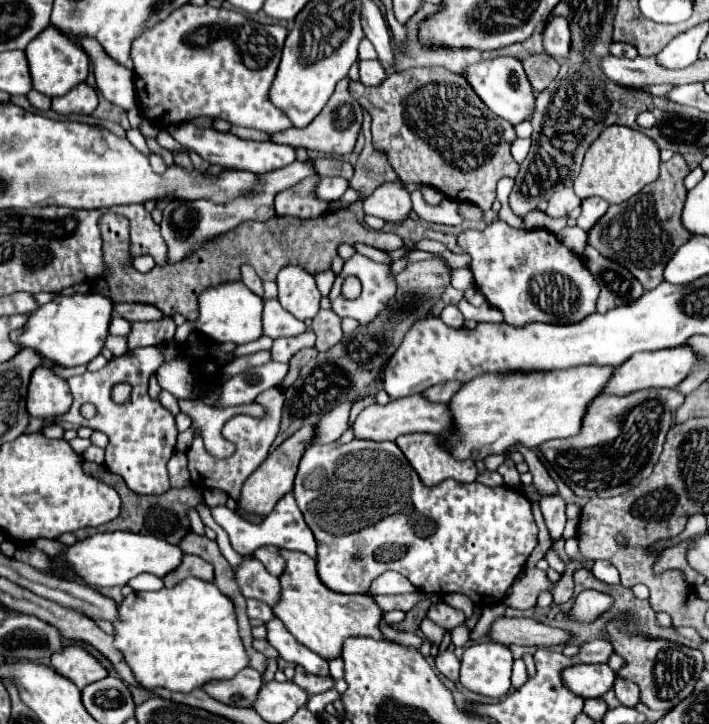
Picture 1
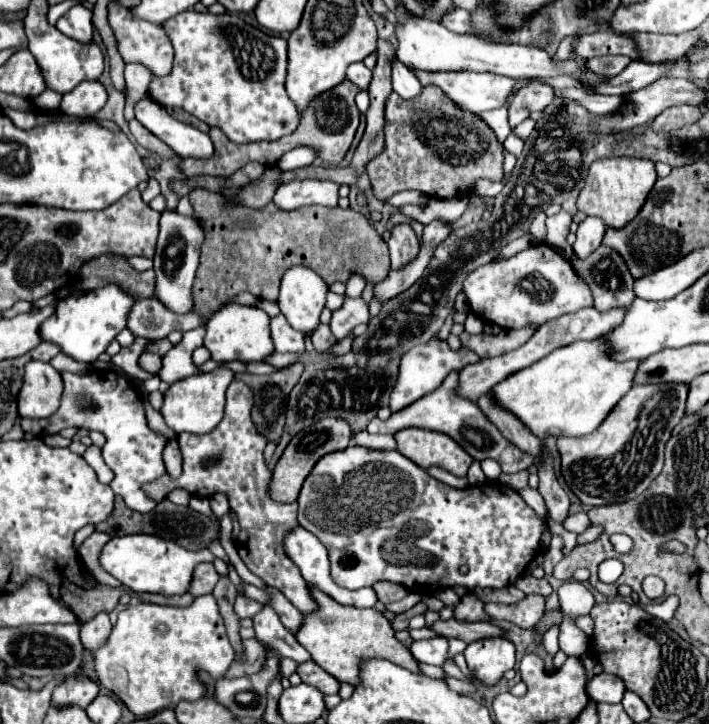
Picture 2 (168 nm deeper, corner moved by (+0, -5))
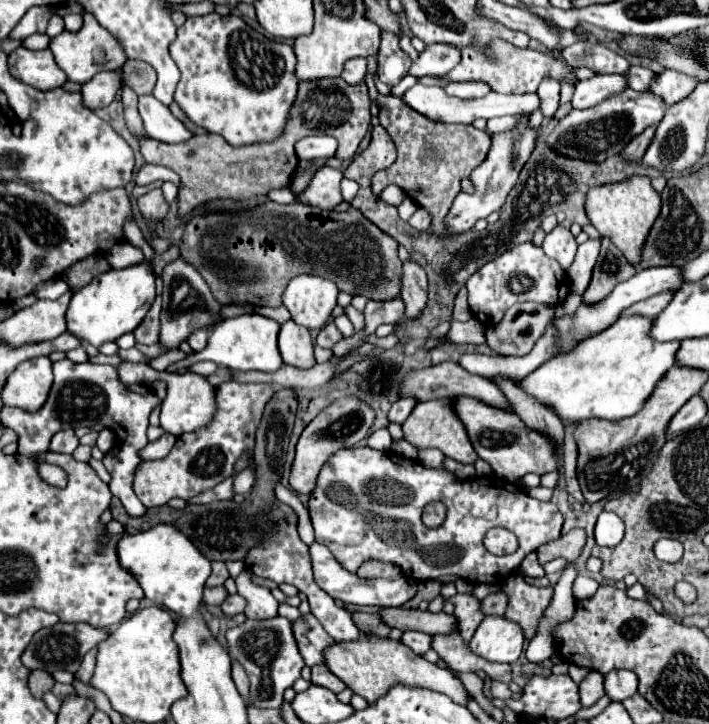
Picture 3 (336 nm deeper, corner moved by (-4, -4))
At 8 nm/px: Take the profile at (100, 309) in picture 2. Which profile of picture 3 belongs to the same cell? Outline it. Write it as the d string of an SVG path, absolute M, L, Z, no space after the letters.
M143 261L125 269L109 269L97 275L89 285L73 293L67 311L67 329L79 339L99 347L105 341L115 341L117 337L133 331L151 309L155 301L155 271Z

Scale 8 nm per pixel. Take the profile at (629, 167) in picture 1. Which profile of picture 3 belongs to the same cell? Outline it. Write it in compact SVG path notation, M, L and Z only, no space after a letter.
M631 177L627 181L615 185L601 185L593 187L587 193L587 217L591 225L607 239L611 239L623 253L629 257L633 267L639 267L641 261L641 245L645 245L645 237L653 227L653 221L661 213L661 197L651 187L651 179L647 177Z

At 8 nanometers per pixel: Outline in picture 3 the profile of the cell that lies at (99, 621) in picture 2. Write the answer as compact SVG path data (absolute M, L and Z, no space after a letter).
M91 649L91 651L83 657L83 663L81 663L79 671L75 673L75 677L79 677L83 683L89 683L87 679L91 679L91 675L93 675L93 661L95 661L95 649Z

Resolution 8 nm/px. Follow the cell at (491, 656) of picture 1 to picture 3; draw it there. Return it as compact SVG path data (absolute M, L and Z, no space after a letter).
M485 617L469 641L471 651L487 661L515 663L523 651L523 629L507 617Z

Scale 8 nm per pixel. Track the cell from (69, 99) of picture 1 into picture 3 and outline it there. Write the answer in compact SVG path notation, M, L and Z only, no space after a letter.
M103 71L85 83L81 93L89 109L99 109L99 107L109 105L121 87L123 87L121 71Z

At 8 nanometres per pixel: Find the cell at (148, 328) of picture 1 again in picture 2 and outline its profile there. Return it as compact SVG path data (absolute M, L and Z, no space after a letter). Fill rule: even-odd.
M135 338L135 342L133 342L131 346L127 346L127 348L121 348L121 352L115 354L115 356L111 358L111 362L113 362L119 370L125 370L125 372L127 372L129 376L133 376L133 378L149 380L149 378L153 378L153 374L149 374L149 372L141 372L141 368L137 366L139 356L147 350L149 344L151 344L151 342L149 342L147 338ZM137 368L139 368L139 372L135 372Z

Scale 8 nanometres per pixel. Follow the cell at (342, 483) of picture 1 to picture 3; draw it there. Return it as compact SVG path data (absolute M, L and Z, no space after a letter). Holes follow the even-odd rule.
M369 447L341 449L327 461L311 493L309 515L317 543L327 545L337 561L353 573L361 561L381 559L401 567L407 577L421 581L457 575L471 583L489 585L501 585L521 565L527 553L557 539L563 525L563 515L553 503L529 497L515 483L491 477L461 481L443 469L426 468L420 462ZM431 501L447 505L447 519L439 529L427 529L421 521L423 507ZM365 519L371 519L371 523ZM401 521L411 527L409 545L401 545ZM491 527L513 531L519 539L519 549L505 557L483 553L483 537Z

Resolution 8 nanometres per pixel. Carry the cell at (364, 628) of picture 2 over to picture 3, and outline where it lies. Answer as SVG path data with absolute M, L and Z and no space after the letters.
M369 635L369 637L361 637L359 641L331 645L329 649L325 649L325 659L329 671L335 673L353 693L361 695L369 703L383 697L393 685L413 685L413 687L433 689L437 693L451 697L453 701L457 701L457 705L467 705L471 699L471 693L451 671L425 661L421 655L401 645L401 641L391 641L387 637Z

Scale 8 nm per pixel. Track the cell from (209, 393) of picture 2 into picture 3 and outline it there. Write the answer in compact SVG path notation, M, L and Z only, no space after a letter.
M157 371L157 379L167 383L167 397L161 405L161 427L165 433L171 433L179 437L181 433L195 431L203 425L207 425L213 419L215 413L215 387L207 383L205 377L195 375L195 373L167 373L167 371Z

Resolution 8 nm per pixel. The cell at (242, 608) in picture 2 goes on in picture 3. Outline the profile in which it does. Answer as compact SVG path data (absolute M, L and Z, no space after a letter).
M235 593L235 595L227 595L227 599L225 599L219 607L221 607L221 611L223 611L225 615L233 617L233 615L237 615L237 613L243 613L245 599L239 597L239 593Z

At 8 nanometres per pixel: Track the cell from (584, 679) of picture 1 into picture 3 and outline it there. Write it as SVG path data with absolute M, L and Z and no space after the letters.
M611 671L605 675L605 693L613 701L623 701L637 693L637 675L633 671Z

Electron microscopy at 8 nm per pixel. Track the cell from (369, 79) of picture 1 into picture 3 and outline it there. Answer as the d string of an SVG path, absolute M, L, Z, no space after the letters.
M355 57L355 59L349 59L349 61L343 65L341 77L343 77L347 83L355 85L355 83L359 83L359 81L365 79L365 73L367 73L367 59Z

